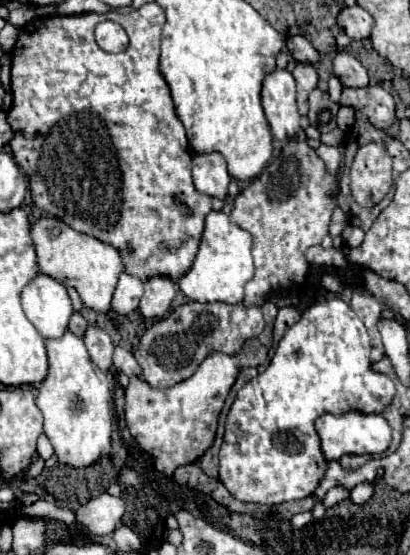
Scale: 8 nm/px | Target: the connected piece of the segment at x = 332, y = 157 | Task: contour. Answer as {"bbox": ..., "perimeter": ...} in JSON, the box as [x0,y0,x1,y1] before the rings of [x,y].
{"bbox":[317,145,343,174],"perimeter":[[[319,145],[319,149],[317,149],[317,155],[325,161],[325,167],[327,170],[336,174],[340,165],[341,165],[341,157],[343,157],[343,151],[341,151],[341,147],[329,147],[329,145]]]}

